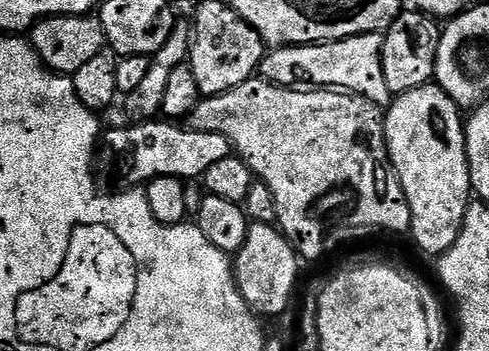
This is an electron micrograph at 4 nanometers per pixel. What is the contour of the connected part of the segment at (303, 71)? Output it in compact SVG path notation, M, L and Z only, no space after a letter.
M364 33L358 37L348 37L342 41L323 41L316 45L283 45L273 47L265 54L261 61L260 76L272 85L282 85L284 89L304 86L304 81L310 81L310 86L330 91L344 91L353 93L356 97L367 99L371 103L382 107L388 106L391 94L387 87L387 75L383 73L383 59L381 52L385 46L385 39L381 33Z

